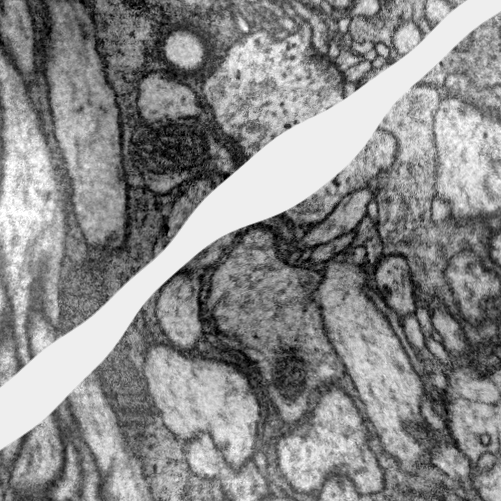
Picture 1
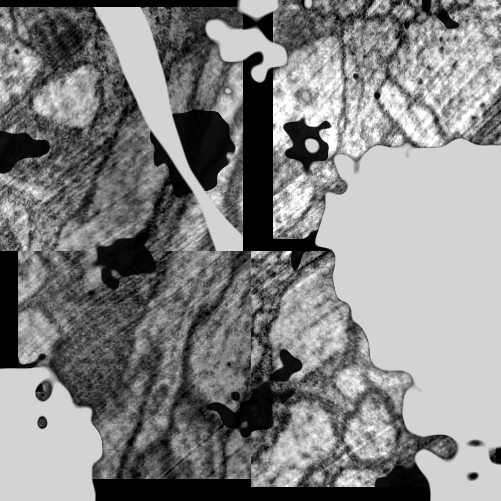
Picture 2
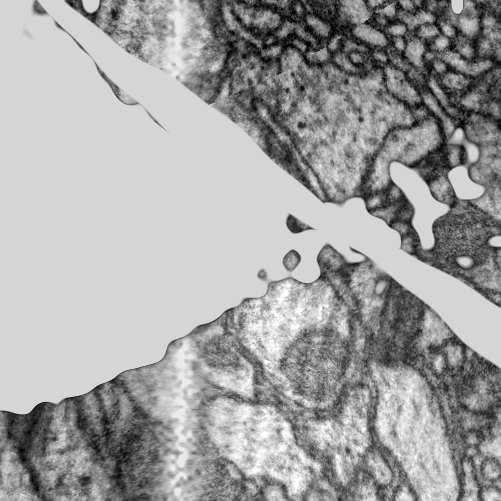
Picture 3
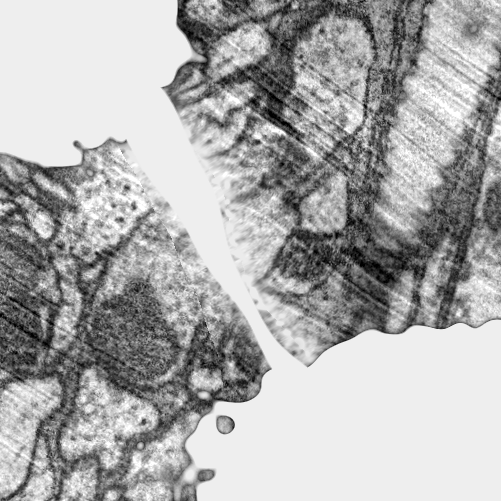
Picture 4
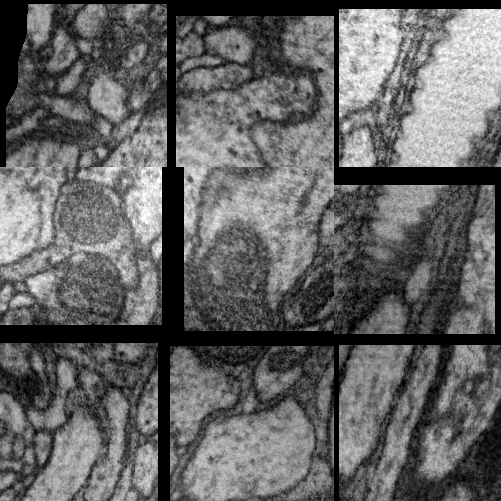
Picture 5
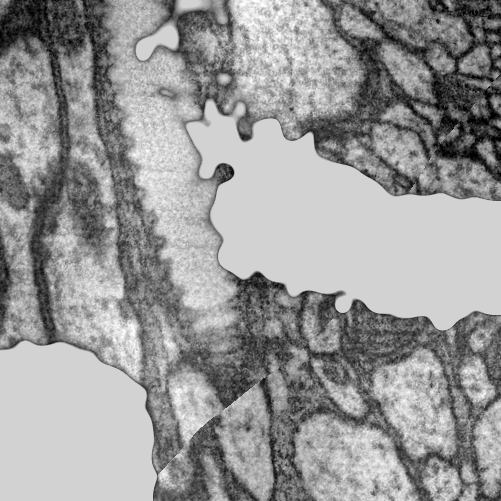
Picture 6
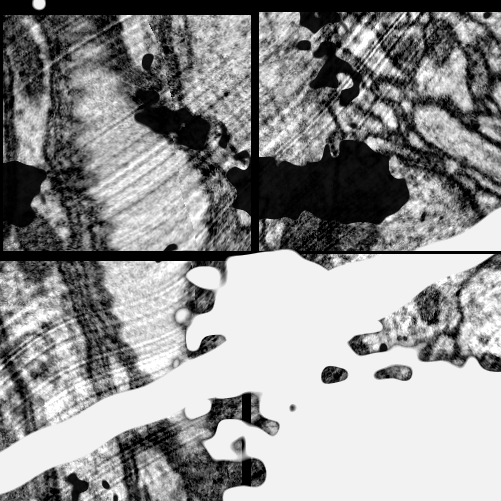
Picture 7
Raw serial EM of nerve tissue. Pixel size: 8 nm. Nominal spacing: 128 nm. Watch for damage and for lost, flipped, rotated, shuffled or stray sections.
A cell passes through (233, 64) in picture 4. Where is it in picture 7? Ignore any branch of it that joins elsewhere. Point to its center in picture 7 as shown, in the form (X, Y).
(361, 42)

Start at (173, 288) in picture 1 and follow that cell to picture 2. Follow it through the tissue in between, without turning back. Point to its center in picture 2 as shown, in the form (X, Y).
(23, 274)

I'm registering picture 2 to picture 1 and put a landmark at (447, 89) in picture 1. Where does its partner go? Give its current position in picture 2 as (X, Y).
(336, 9)

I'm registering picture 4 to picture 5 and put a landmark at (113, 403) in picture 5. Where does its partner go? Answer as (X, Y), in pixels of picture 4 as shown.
(33, 424)

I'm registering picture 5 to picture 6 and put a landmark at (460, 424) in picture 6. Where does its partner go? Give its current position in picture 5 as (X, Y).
(136, 398)

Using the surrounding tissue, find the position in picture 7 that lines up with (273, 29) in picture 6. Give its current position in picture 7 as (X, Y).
(205, 22)

